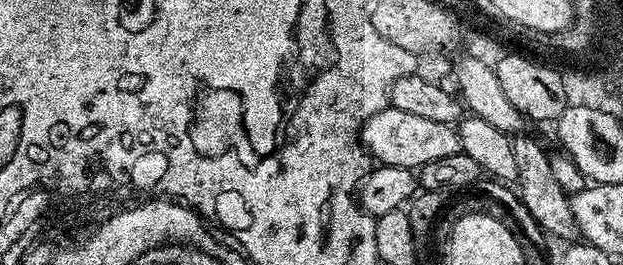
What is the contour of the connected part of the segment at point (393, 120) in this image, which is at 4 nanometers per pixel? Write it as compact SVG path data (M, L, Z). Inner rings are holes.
M389 105L383 107L382 110L376 112L372 118L366 121L362 127L360 142L373 158L374 155L378 158L379 164L387 167L408 167L411 169L420 168L428 161L440 161L440 157L452 157L462 150L457 130L451 124L428 121L425 117L416 117L416 113L404 113Z

